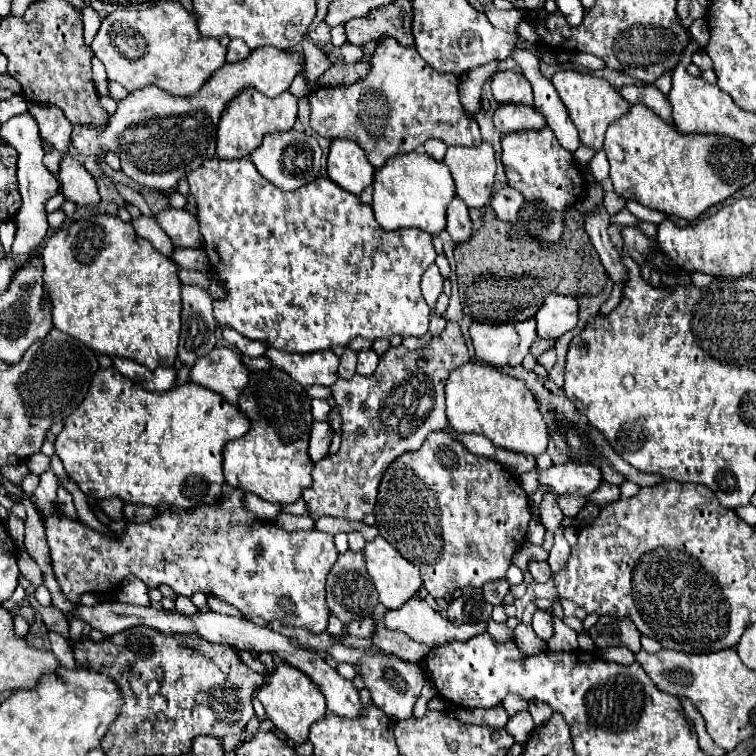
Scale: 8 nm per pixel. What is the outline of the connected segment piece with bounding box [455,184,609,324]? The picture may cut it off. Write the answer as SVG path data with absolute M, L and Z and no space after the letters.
M589 184L571 212L565 214L565 234L561 242L549 244L543 250L537 242L525 238L511 238L509 224L499 220L491 206L483 208L483 224L469 242L457 244L457 286L463 312L473 322L505 324L529 320L541 308L549 294L561 296L597 296L603 292L609 274L601 266L589 234L585 234L585 214L591 214L603 202L601 184Z

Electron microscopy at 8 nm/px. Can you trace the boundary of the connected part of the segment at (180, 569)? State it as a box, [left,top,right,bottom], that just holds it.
[43,490,339,634]

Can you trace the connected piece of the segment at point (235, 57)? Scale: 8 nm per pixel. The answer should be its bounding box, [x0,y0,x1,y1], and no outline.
[227,40,251,62]

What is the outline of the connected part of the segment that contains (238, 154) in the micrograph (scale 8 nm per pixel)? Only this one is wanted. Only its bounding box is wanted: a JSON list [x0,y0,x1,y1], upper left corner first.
[217,90,297,158]

